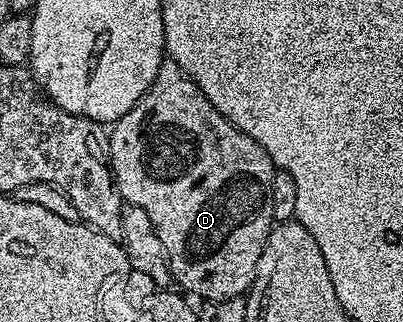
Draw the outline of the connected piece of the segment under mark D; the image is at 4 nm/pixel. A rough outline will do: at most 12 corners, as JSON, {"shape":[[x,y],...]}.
{"shape":[[177,62],[110,130],[175,285],[247,295],[272,157]]}

